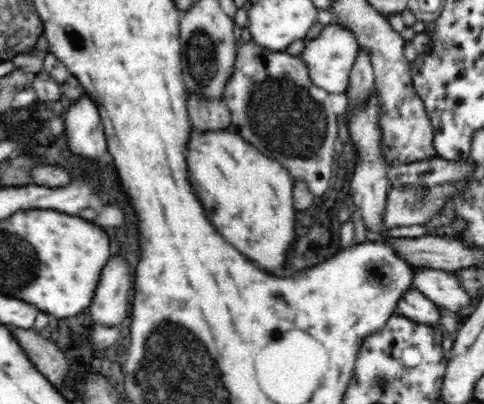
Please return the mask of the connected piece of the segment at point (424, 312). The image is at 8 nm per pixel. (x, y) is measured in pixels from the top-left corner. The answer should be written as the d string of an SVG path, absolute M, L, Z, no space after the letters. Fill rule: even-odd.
M412 288L405 296L399 299L397 315L404 316L417 323L426 323L427 325L440 325L441 313L440 307L433 301Z

